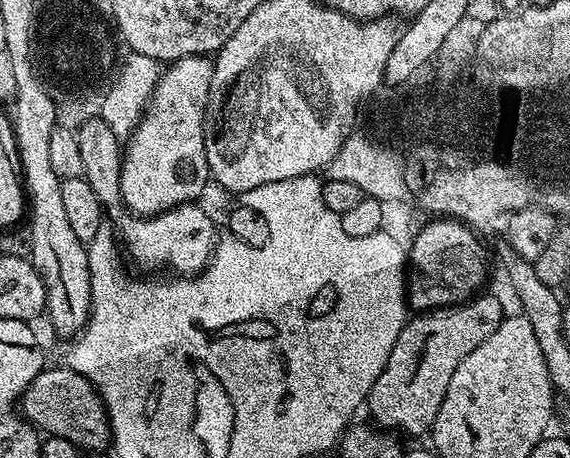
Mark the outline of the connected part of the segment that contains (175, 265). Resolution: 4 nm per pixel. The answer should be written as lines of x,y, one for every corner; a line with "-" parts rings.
198,204
177,206
153,216
135,216
129,212
123,215
116,222
116,234
125,257
142,269
139,271
162,272
167,266
170,269
167,271
175,275
193,276
210,265
216,243
216,222

